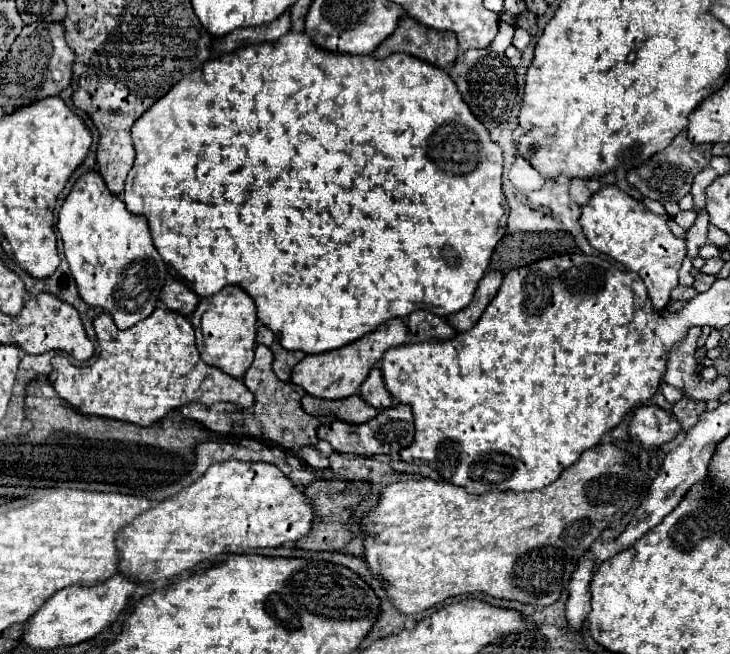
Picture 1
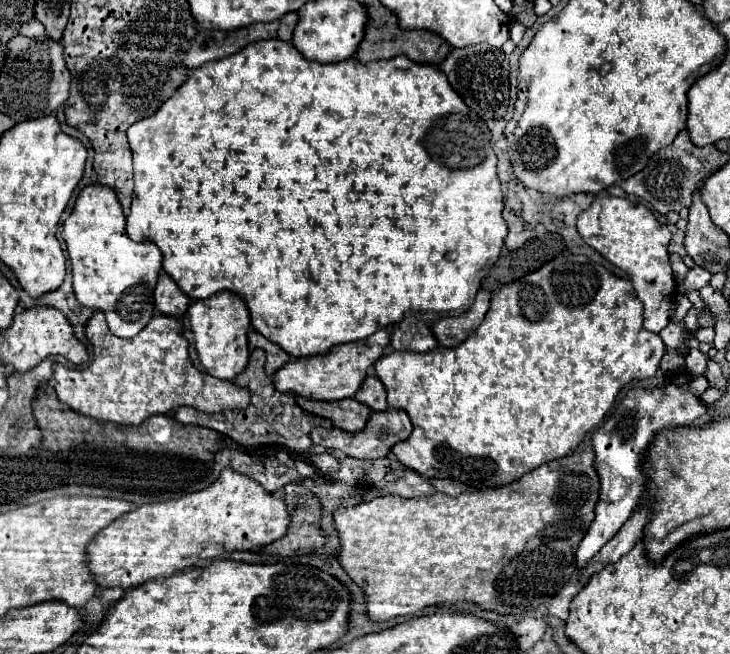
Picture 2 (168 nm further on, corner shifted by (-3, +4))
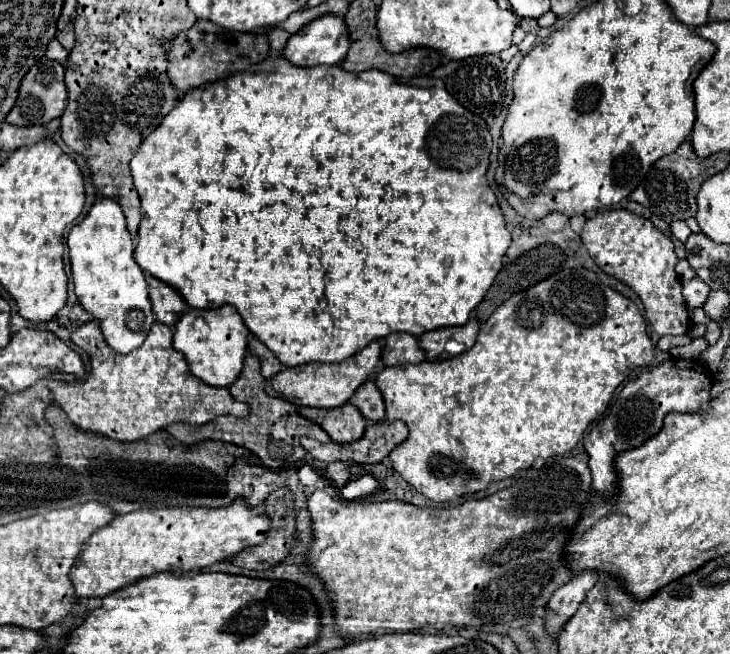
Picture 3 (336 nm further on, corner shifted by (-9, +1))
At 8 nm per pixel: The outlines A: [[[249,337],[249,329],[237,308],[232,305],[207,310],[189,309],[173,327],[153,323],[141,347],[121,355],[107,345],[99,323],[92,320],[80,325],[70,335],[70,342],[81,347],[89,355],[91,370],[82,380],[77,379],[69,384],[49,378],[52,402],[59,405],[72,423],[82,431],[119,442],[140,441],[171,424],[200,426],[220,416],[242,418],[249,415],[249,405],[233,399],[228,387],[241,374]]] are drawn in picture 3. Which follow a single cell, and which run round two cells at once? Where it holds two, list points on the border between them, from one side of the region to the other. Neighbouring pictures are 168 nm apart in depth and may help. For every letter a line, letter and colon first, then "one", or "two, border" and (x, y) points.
A: two, border (173, 327), (172, 346), (182, 354), (189, 371), (206, 384), (227, 388)

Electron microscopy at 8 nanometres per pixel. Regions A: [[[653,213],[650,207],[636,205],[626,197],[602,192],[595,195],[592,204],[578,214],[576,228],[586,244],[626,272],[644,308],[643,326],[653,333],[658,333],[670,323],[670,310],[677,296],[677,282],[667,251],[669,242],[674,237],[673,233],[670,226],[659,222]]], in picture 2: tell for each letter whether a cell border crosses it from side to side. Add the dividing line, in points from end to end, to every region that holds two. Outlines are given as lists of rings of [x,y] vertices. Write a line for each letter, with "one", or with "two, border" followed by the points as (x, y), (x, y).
A: one

